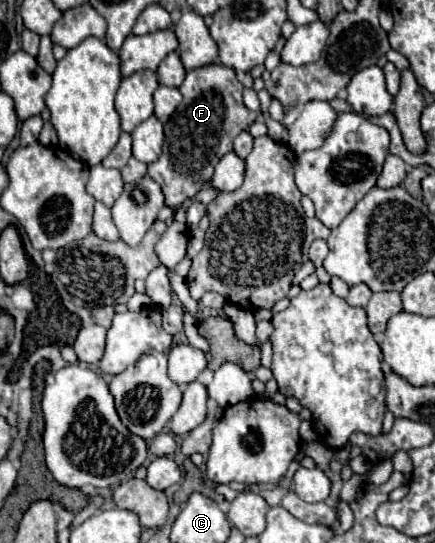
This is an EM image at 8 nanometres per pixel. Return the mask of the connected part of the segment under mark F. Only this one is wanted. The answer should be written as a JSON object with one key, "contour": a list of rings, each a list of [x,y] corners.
{"contour":[[[220,63],[188,71],[184,83],[180,85],[182,103],[170,121],[164,125],[164,147],[158,161],[148,165],[148,175],[162,187],[166,205],[176,209],[186,199],[194,197],[204,179],[212,179],[216,163],[224,153],[232,151],[234,137],[248,129],[258,113],[250,111],[242,103],[242,83],[236,79],[234,69],[228,69]]]}

